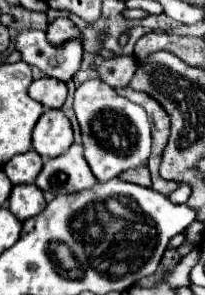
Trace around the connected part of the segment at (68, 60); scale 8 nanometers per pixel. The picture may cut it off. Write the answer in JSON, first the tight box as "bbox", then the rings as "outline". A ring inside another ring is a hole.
{"bbox":[16,41,84,83],"outline":[[[78,41],[66,43],[64,47],[16,47],[16,49],[22,53],[22,61],[26,61],[28,65],[36,65],[48,77],[54,77],[64,83],[76,77],[84,53]],[[40,59],[44,67],[40,67]]]}

